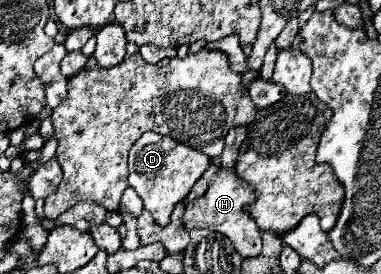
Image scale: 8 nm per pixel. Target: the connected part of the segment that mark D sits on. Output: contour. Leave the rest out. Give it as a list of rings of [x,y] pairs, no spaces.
[[[152,131],[144,133],[128,155],[128,185],[134,187],[138,197],[144,201],[144,209],[150,211],[154,221],[158,225],[168,225],[172,209],[178,201],[184,201],[184,197],[190,193],[194,183],[202,177],[206,167],[210,165],[210,159],[196,149],[186,147],[184,143],[178,143],[166,135],[156,135]]]

